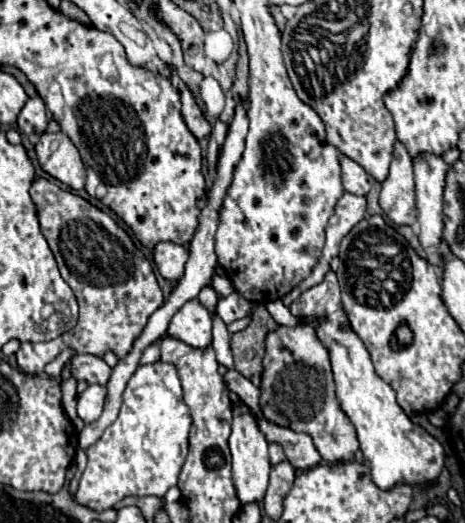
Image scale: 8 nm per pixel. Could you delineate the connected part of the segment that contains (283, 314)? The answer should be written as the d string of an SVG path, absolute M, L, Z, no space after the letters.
M273 300L273 302L267 302L265 308L269 310L269 314L277 320L277 324L283 324L283 326L297 326L299 320L293 318L293 314L289 312L289 308L283 306L281 300Z

